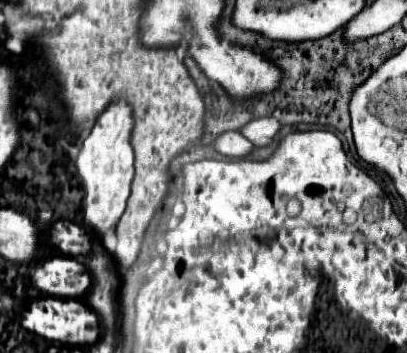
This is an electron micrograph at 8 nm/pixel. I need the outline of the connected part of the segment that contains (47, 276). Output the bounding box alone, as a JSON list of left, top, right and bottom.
[29,256,91,298]

